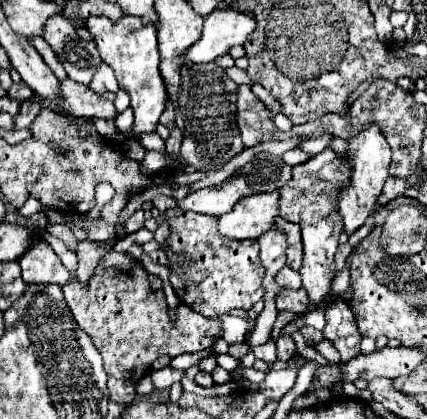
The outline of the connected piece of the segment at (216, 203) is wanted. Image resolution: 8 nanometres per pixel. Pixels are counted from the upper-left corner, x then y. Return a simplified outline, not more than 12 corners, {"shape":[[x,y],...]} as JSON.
{"shape":[[266,155],[240,167],[220,187],[180,201],[184,211],[222,215],[242,197],[290,181],[292,165]]}

